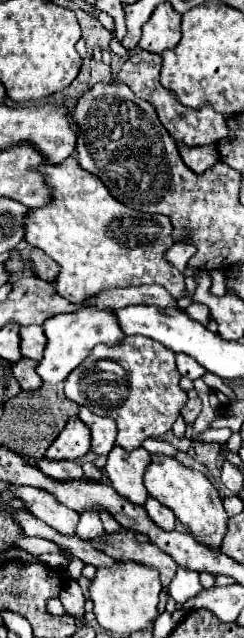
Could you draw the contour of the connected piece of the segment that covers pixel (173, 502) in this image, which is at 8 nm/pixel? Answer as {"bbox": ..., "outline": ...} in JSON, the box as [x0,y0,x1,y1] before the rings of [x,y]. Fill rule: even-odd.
{"bbox":[144,455,228,549],"outline":[[[150,455],[150,465],[144,473],[144,487],[148,489],[148,495],[166,505],[174,511],[174,515],[180,519],[180,523],[186,527],[186,531],[200,543],[218,549],[222,545],[222,537],[226,535],[228,515],[222,507],[222,501],[218,499],[216,487],[208,481],[208,477],[200,471],[184,467],[178,459],[166,457],[166,455]]]}

